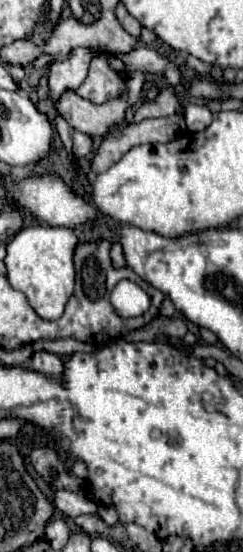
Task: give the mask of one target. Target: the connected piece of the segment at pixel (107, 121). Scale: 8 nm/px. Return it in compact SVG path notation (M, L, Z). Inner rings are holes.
M63 92L55 106L71 128L89 136L103 136L107 128L117 124L117 106L107 106L107 102L91 104L77 92Z

